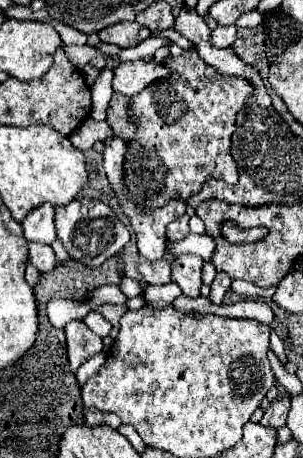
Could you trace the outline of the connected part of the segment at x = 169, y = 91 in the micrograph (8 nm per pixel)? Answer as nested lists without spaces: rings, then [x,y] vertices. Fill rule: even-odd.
[[[183,53],[179,57],[169,55],[163,65],[171,71],[171,75],[153,81],[147,89],[133,95],[127,105],[131,121],[137,123],[137,131],[127,143],[123,183],[129,191],[129,199],[135,201],[137,209],[141,211],[163,207],[171,199],[187,201],[191,195],[199,193],[207,179],[223,179],[227,185],[237,183],[237,163],[231,155],[231,135],[235,131],[237,111],[253,93],[253,87],[247,79],[215,73],[215,69],[211,69],[211,65],[207,65],[197,53]]]

